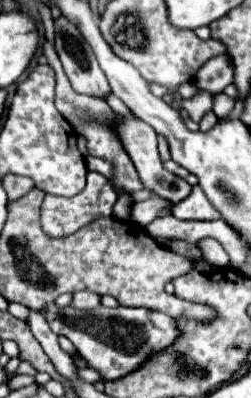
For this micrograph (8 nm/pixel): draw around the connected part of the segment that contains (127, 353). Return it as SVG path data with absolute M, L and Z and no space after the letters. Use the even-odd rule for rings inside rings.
M48 303L42 309L42 315L48 323L48 327L56 335L68 337L74 347L78 349L78 355L82 355L88 365L104 375L104 381L120 379L126 377L128 373L140 369L142 363L150 359L150 355L162 353L166 347L170 347L178 339L178 325L174 319L168 315L140 315L140 309L128 309L128 307L116 307L116 309L104 309L104 315L86 315L86 311L76 311L76 309L58 309L56 303Z

